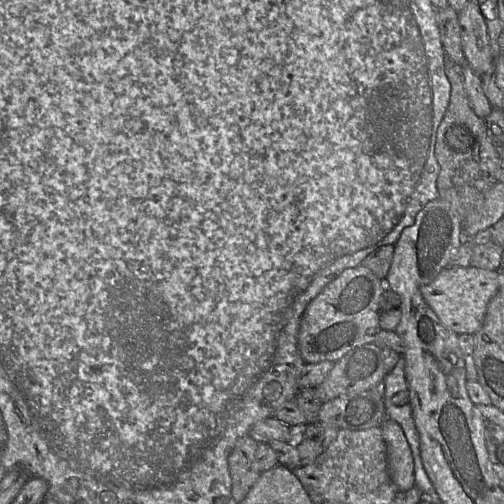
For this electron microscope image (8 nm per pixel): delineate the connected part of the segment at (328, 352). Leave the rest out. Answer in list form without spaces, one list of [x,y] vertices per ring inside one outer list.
[[[363,264],[344,270],[330,282],[308,305],[300,324],[298,348],[305,363],[337,361],[356,347],[376,342],[381,331],[380,303],[387,290],[385,280],[375,276]]]

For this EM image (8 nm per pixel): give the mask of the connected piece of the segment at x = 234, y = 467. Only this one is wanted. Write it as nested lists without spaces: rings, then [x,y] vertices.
[[[244,436],[238,440],[229,456],[231,493],[238,503],[247,496],[262,473],[257,469],[255,460],[258,444],[251,436]]]

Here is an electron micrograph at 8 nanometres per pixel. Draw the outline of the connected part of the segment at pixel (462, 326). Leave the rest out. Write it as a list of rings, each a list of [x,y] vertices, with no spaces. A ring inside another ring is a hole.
[[[446,267],[429,284],[421,287],[423,298],[437,315],[441,323],[457,335],[474,335],[482,326],[487,307],[499,288],[498,271],[476,267]]]

